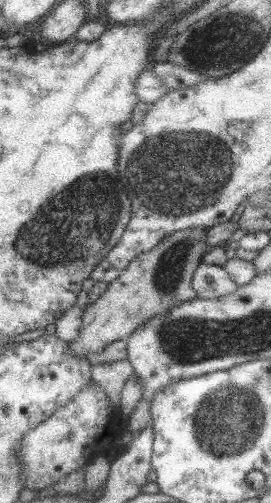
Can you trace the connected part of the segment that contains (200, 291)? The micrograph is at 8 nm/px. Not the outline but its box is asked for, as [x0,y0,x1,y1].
[192,261,238,300]

